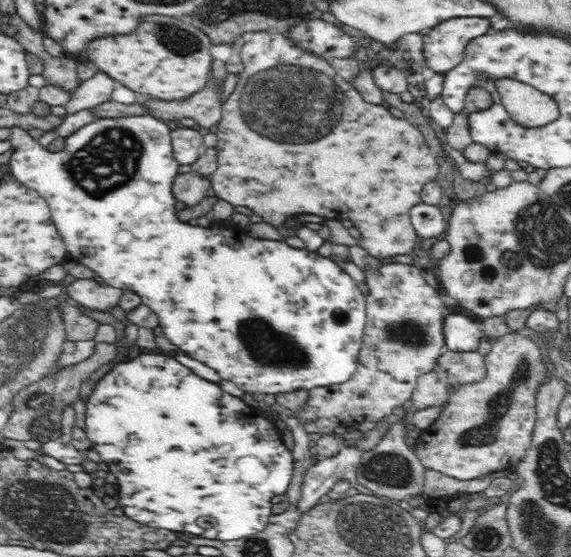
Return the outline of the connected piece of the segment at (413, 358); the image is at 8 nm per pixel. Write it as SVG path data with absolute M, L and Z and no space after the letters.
M389 263L379 268L365 267L363 272L368 294L365 296L366 326L357 369L350 380L342 384L321 386L309 391L308 401L304 405L308 420L303 425L307 433L334 433L338 432L338 428L347 432L363 420L378 424L394 408L402 407L402 404L411 400L418 377L434 370L436 360L445 350L444 318L452 314L452 310L440 297L442 290L430 286L422 276L422 270L408 264Z

